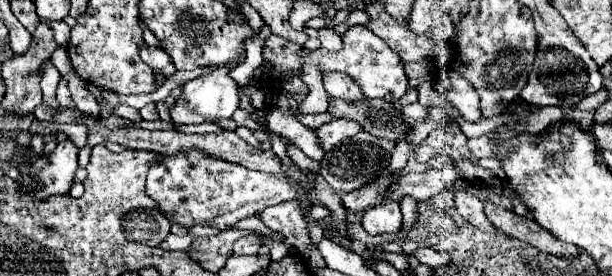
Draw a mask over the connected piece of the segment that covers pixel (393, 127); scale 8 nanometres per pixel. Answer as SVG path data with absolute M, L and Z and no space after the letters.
M328 97L328 101L328 113L334 119L354 119L362 125L362 131L380 139L390 139L394 145L404 139L410 127L398 103L384 103L384 99L370 97L364 97L356 103L334 97Z

